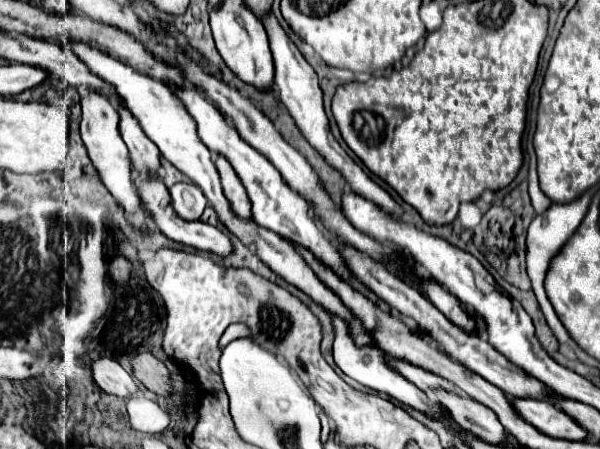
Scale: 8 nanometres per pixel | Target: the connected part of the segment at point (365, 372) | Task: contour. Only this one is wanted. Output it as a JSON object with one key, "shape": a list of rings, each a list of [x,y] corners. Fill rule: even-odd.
{"shape":[[[333,316],[333,326],[335,326],[333,356],[335,356],[337,366],[339,366],[347,376],[351,376],[353,380],[357,380],[357,382],[361,382],[361,384],[365,384],[365,386],[369,386],[369,388],[373,388],[373,390],[387,392],[387,394],[391,394],[393,398],[397,398],[399,402],[409,404],[409,406],[413,406],[413,408],[417,408],[417,410],[421,410],[421,412],[425,412],[425,414],[429,414],[429,416],[435,416],[435,418],[441,416],[441,408],[439,408],[433,400],[429,400],[425,392],[421,392],[417,386],[413,386],[413,384],[411,384],[409,380],[405,380],[401,374],[393,372],[393,370],[387,366],[385,356],[383,356],[377,348],[373,348],[373,346],[371,346],[371,348],[357,348],[355,342],[353,342],[353,338],[349,336],[347,324],[345,324],[341,318],[337,318],[337,316]]]}

